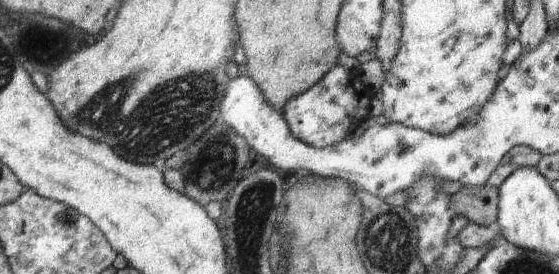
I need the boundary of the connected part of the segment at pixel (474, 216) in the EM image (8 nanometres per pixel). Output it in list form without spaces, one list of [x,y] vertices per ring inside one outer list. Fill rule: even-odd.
[[[491,184],[461,188],[451,196],[455,215],[467,217],[484,228],[495,227],[498,216],[499,189]]]

